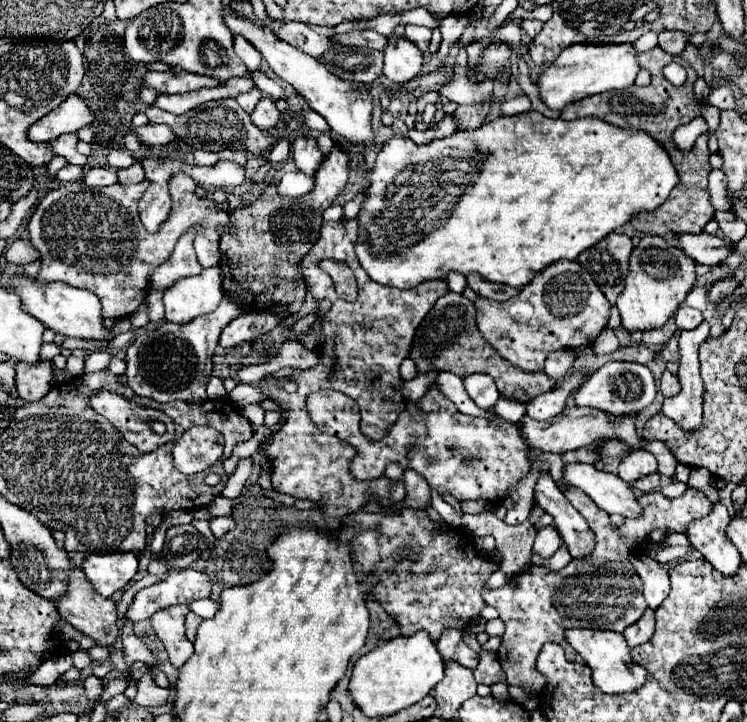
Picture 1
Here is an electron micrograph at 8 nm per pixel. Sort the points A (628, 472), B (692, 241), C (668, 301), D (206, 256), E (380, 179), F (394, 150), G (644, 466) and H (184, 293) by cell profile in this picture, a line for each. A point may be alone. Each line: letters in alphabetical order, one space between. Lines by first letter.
A G
B
C
D
E F
H

